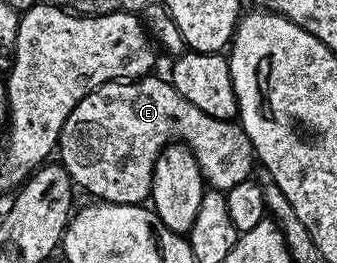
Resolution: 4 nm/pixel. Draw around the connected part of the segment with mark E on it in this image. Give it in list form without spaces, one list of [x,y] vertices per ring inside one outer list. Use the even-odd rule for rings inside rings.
[[[145,76],[135,80],[121,80],[118,82],[107,82],[105,86],[99,86],[94,92],[90,92],[81,102],[74,108],[74,112],[70,112],[70,116],[66,116],[66,124],[62,124],[62,132],[60,133],[60,144],[58,147],[58,162],[66,168],[66,172],[73,180],[77,187],[80,186],[88,194],[93,194],[93,199],[100,202],[111,202],[114,206],[138,206],[149,201],[152,193],[152,177],[154,176],[154,164],[158,160],[160,153],[164,151],[165,146],[176,143],[189,146],[192,154],[198,160],[198,168],[202,172],[205,183],[211,189],[221,192],[227,192],[230,188],[234,188],[234,184],[242,184],[249,181],[253,177],[252,166],[254,167],[254,155],[252,153],[252,145],[246,136],[246,132],[235,121],[223,122],[214,116],[206,116],[206,112],[202,112],[198,108],[194,108],[194,104],[190,104],[190,100],[186,100],[178,91],[172,87],[171,81],[164,82],[157,76]]]

